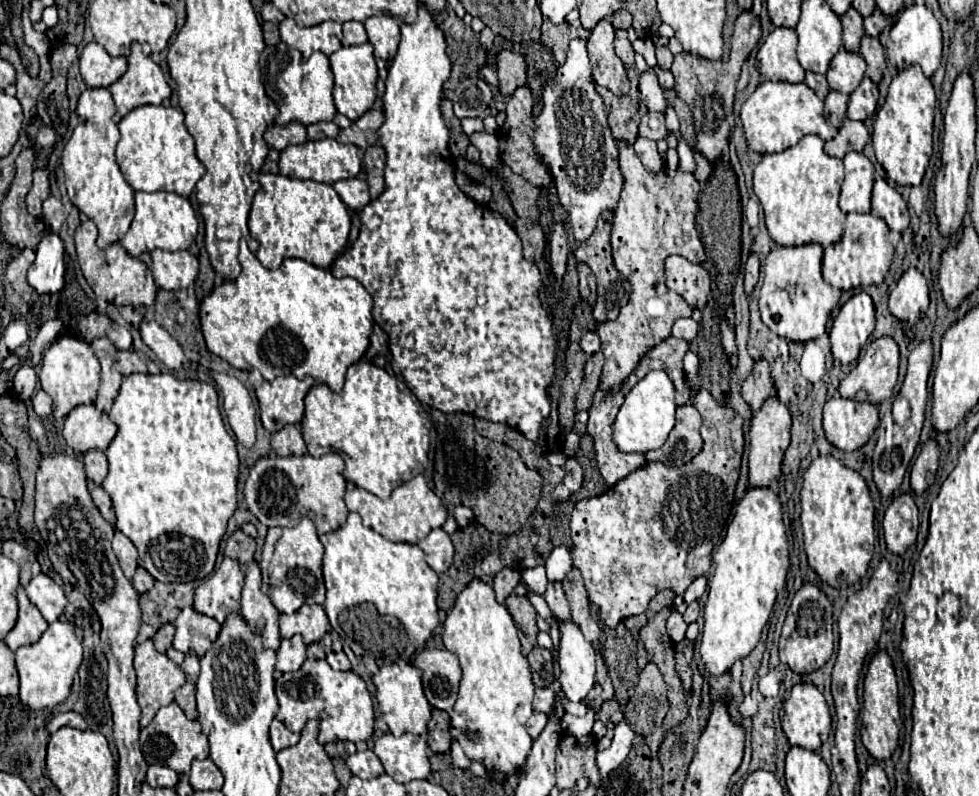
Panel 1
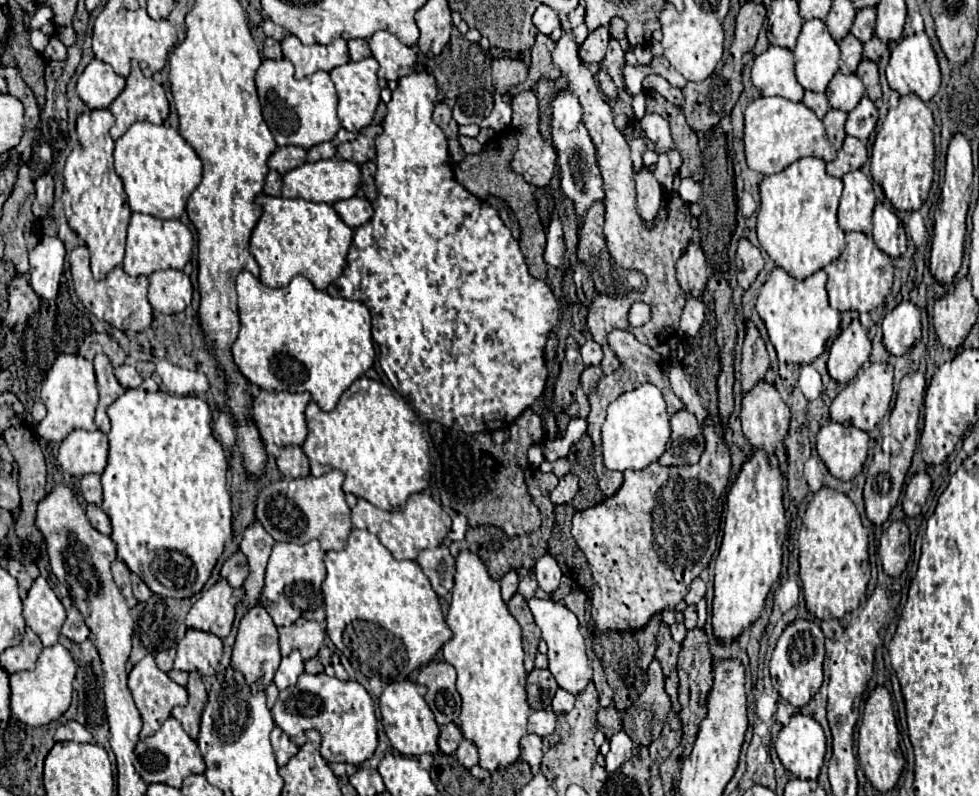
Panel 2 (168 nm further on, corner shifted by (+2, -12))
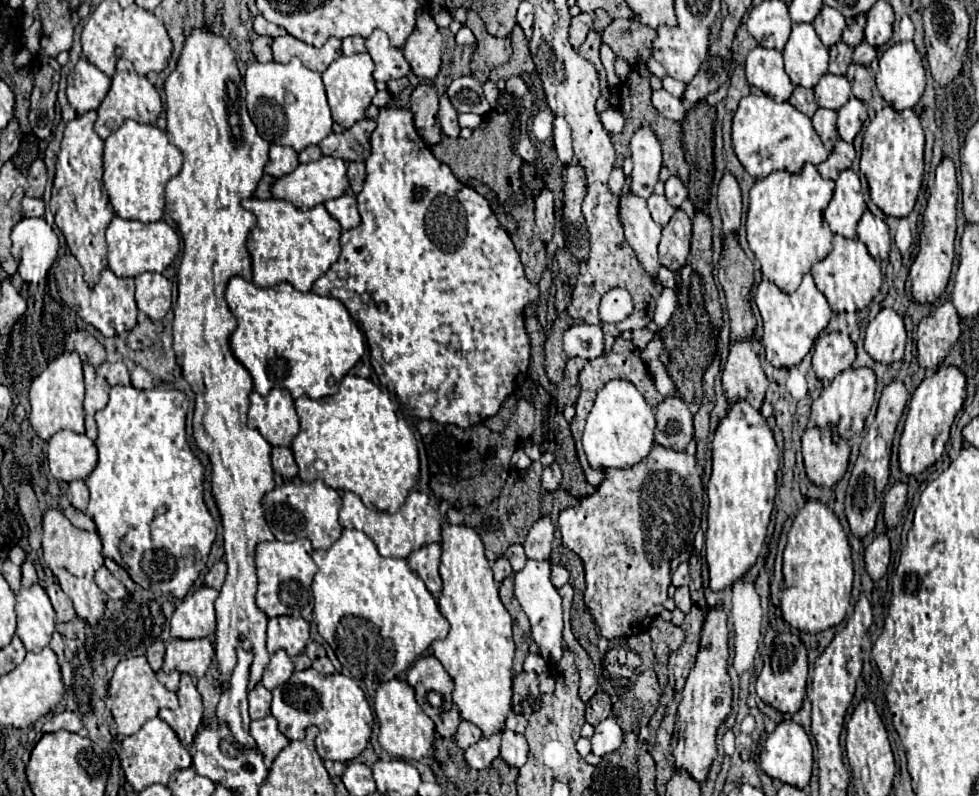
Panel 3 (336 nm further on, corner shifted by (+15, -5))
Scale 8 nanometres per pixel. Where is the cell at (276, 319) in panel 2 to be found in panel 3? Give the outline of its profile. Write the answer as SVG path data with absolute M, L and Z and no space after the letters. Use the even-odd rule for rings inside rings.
M234 275L226 287L226 301L236 317L236 329L230 335L230 347L234 357L248 369L254 379L258 393L268 393L274 387L284 387L294 399L308 395L310 399L322 399L334 395L342 377L360 361L364 355L364 335L352 321L346 305L334 297L322 297L312 291L304 293L282 281L272 287L256 287L240 275Z

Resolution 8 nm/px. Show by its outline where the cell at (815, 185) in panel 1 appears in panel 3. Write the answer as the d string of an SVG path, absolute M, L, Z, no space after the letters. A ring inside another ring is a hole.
M804 163L796 173L774 171L752 185L746 217L748 243L762 265L762 273L782 291L796 291L802 275L830 253L832 231L824 223L824 209L832 191L834 181L820 177L812 163Z

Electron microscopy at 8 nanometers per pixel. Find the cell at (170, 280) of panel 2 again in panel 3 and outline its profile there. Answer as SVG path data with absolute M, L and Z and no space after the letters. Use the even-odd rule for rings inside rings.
M142 273L136 277L136 303L152 321L160 321L172 305L172 285L162 273Z

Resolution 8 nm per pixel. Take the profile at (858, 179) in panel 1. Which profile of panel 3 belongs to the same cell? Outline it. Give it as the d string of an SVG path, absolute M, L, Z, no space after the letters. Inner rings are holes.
M844 169L836 179L836 189L830 205L824 211L824 219L832 233L844 235L846 239L856 237L856 225L866 209L864 193L858 175L852 169Z

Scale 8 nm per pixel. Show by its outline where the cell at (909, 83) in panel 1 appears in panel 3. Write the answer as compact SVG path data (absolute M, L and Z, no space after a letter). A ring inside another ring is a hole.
M886 105L864 131L860 171L868 179L872 201L892 217L906 217L916 203L924 175L924 131L912 109L896 111Z

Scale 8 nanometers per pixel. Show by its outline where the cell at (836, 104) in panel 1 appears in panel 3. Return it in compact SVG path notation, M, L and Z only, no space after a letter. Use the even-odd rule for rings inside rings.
M818 109L812 117L812 125L816 129L816 133L820 135L824 147L828 153L832 153L834 143L838 141L838 133L836 133L836 111L832 109Z

